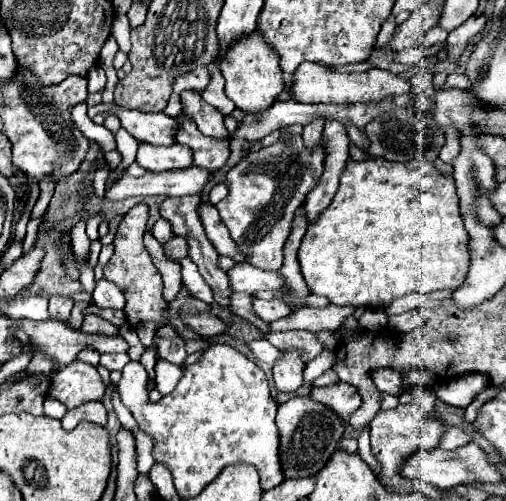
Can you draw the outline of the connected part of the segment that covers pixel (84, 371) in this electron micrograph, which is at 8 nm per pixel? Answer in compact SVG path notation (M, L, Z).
M72 361L50 375L48 395L60 399L68 409L86 401L100 401L106 387L94 365Z

